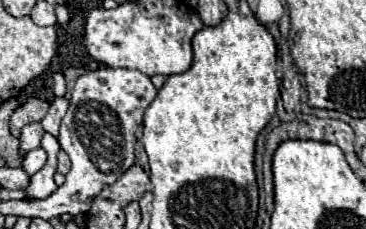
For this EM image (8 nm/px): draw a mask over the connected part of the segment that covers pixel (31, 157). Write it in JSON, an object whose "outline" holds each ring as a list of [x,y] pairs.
{"outline":[[[35,148],[35,150],[27,152],[27,156],[23,158],[23,170],[25,170],[29,176],[33,176],[37,170],[41,170],[41,168],[45,166],[45,162],[47,162],[45,150],[43,150],[43,148]]]}

